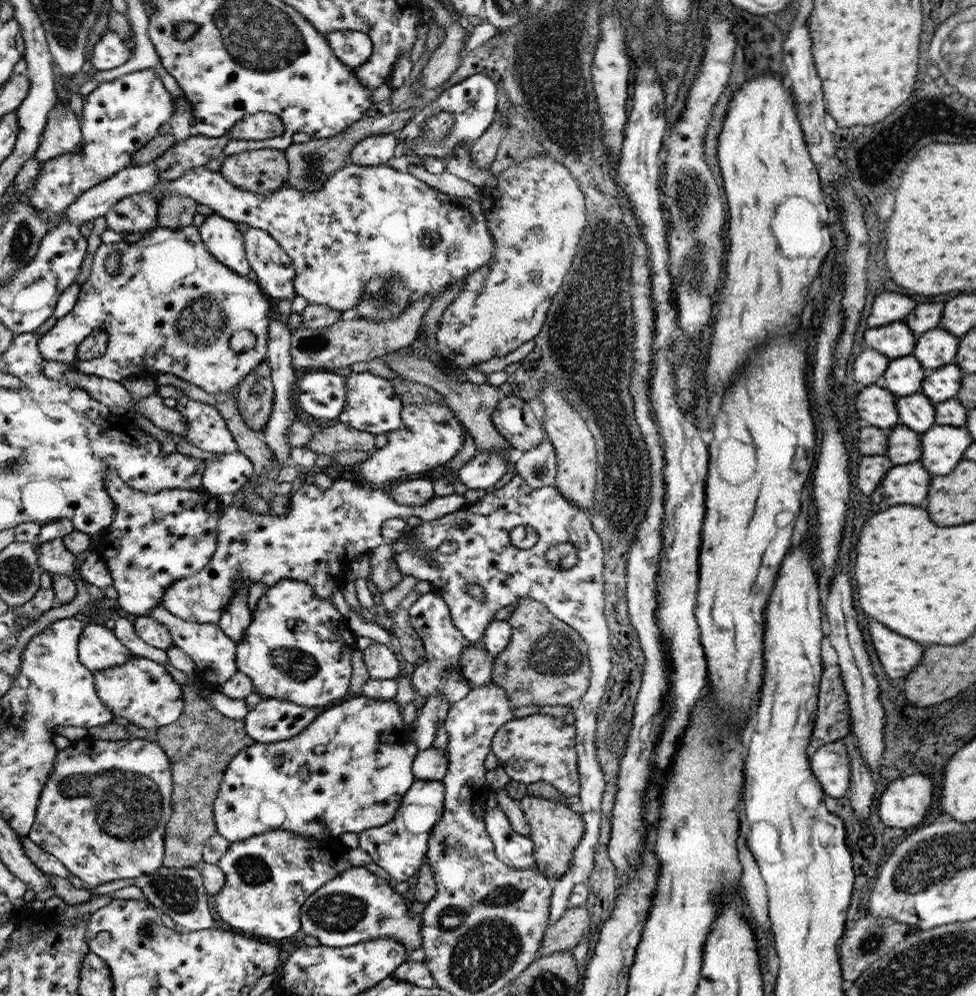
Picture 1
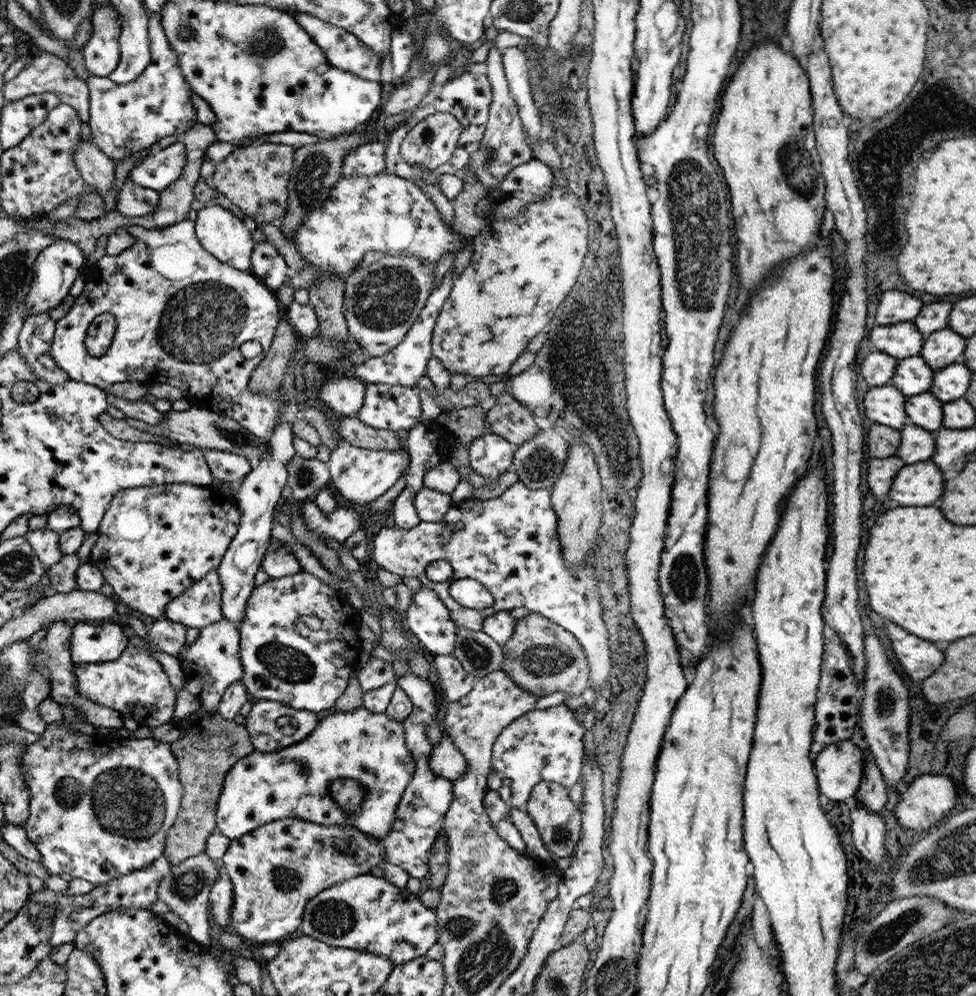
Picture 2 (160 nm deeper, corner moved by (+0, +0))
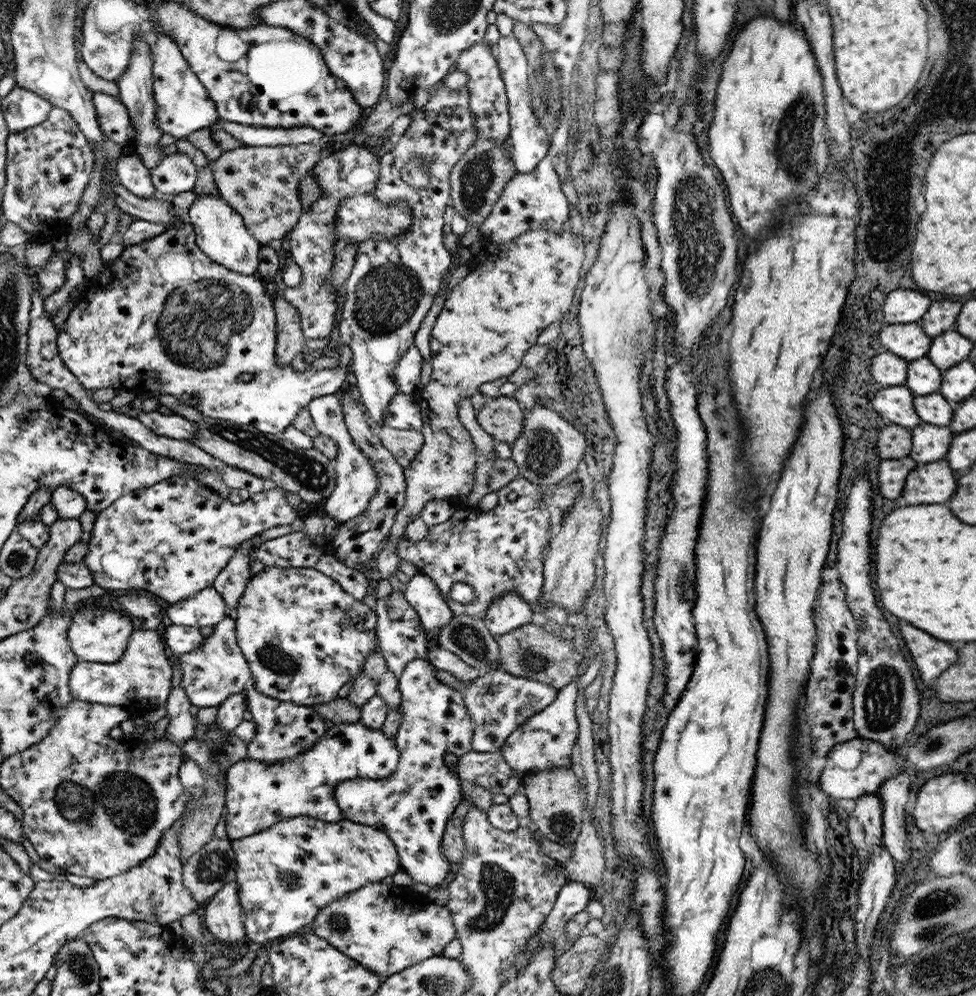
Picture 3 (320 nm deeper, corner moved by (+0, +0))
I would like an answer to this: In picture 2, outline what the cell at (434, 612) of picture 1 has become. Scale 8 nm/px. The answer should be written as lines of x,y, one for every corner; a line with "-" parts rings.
421,587
412,595
412,604
403,613
403,620
413,639
430,657
453,654
457,642
457,623
437,592

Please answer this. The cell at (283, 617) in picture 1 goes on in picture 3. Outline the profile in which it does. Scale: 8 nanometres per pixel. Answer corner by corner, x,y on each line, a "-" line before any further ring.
271,566
250,577
232,614
238,646
251,670
250,683
258,692
282,702
311,707
332,702
346,682
363,673
365,659
381,648
377,613
342,589
333,578
315,568

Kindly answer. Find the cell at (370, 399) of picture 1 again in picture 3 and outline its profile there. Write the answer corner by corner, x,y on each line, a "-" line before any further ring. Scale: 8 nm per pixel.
404,393
393,396
392,402
385,412
383,424
397,429
416,429
420,431
425,426
421,407
416,401
417,395

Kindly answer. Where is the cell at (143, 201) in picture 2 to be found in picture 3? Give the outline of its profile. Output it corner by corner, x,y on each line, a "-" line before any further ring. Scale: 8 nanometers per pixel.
135,152
123,153
115,163
116,176
122,186
136,196
152,198
157,188
153,185
149,168

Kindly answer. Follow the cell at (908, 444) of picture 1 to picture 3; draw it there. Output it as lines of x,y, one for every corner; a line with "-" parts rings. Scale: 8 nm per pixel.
928,423
915,426
911,433
913,443
909,457
917,464
943,460
954,435
949,426
939,427

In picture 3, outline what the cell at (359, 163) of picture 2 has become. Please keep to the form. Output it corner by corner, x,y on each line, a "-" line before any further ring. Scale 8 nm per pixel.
350,145
341,151
330,151
312,168
315,181
323,190
323,197
304,211
300,222
287,235
290,257
301,269
302,282
297,287
284,287
283,297
291,302
300,313
302,330
308,338
328,338
336,324
338,312
338,292
334,292
329,283
329,274
333,270
339,245
335,244
337,210
341,202
354,194
374,191
380,180
380,151
368,146

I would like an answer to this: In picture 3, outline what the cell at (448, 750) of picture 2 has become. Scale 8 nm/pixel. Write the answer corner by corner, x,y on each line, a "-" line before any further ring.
474,750
463,754
458,758
456,768
458,780
474,782
482,788
486,788
492,794
504,794
512,796
514,793
522,792
522,777
515,773
513,768
502,758
498,752
479,753

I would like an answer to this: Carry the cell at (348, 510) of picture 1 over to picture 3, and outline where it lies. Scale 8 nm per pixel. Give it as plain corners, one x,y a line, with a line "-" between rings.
213,586
190,599
168,605
164,611
170,624
199,629
204,626
214,627
229,614
224,598

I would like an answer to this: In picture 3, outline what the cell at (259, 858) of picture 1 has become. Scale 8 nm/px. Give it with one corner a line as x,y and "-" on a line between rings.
309,816
281,820
265,831
232,841
237,857
239,903
243,910
247,942
260,944
294,935
312,923
317,914
330,903
368,883
377,883
394,876
401,868
400,854
393,839
370,825
343,818
340,822
323,821

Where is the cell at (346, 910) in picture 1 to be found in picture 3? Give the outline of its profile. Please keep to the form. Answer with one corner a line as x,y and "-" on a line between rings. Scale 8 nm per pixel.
377,882
368,883
357,891
349,892
342,898
324,907
310,925
312,933
317,933
334,948
340,949
346,957
353,958
362,966
380,978
388,978
421,963
422,960
442,955
449,942
457,938
457,927
453,915
446,905
430,901
427,895
414,891
413,887
388,886

